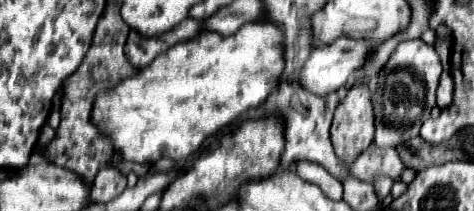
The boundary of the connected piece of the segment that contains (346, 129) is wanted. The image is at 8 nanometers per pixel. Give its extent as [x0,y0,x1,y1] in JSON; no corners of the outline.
[331,81,375,163]

